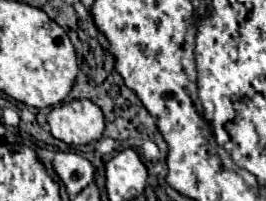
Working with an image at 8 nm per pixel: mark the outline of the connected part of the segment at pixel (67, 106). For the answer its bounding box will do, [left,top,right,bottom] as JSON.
[48,99,104,145]

